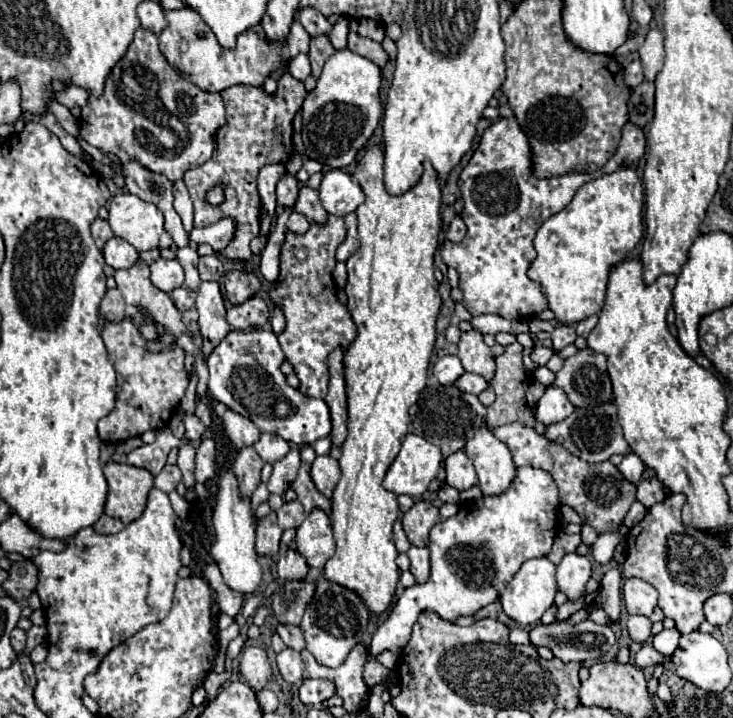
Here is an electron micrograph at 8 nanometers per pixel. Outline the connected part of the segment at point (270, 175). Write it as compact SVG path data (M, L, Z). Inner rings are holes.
M274 163L274 165L262 167L258 175L258 193L262 197L262 207L268 211L272 219L276 217L276 207L278 207L276 205L276 183L284 173L286 173L286 165Z

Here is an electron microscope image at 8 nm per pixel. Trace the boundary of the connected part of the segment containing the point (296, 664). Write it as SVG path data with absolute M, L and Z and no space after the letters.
M284 649L276 655L276 663L278 663L278 669L280 669L280 675L284 677L284 681L288 683L298 683L302 681L302 671L304 671L304 665L302 665L302 659L300 659L300 653L298 651L292 651L292 649Z

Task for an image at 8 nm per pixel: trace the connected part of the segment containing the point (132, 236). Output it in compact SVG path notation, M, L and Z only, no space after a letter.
M120 193L110 199L108 211L108 223L116 237L126 239L140 253L158 249L164 217L154 203L146 203L132 193Z

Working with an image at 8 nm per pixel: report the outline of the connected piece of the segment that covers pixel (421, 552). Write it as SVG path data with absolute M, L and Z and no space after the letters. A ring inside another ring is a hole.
M410 547L408 557L410 557L410 571L416 577L416 583L424 583L430 575L430 559L428 559L428 547Z

